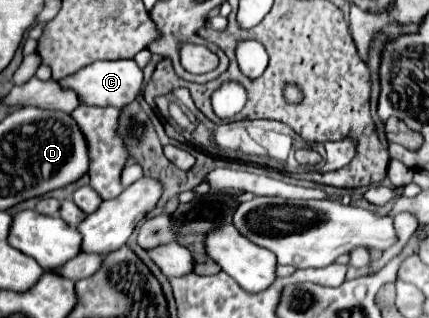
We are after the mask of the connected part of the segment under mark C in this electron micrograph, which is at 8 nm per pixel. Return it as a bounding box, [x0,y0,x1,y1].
[60,59,144,107]

